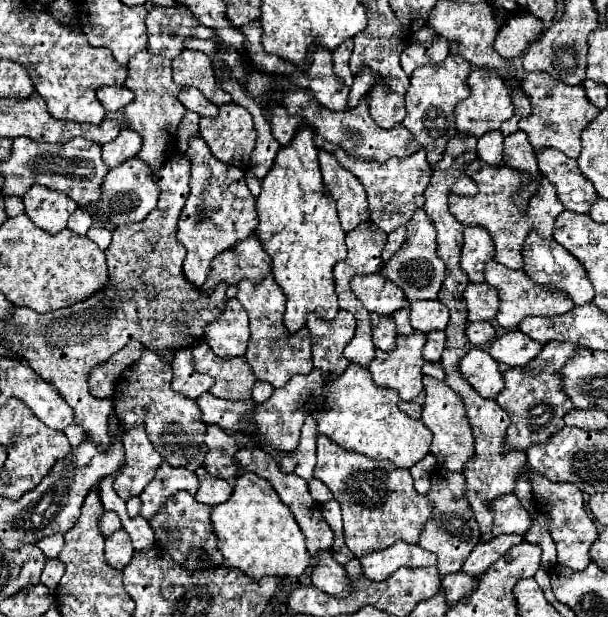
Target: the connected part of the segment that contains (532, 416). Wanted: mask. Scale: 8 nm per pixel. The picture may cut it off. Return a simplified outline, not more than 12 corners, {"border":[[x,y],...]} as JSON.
{"border":[[548,341],[504,373],[506,449],[546,441],[574,409],[560,369],[578,351]]}

